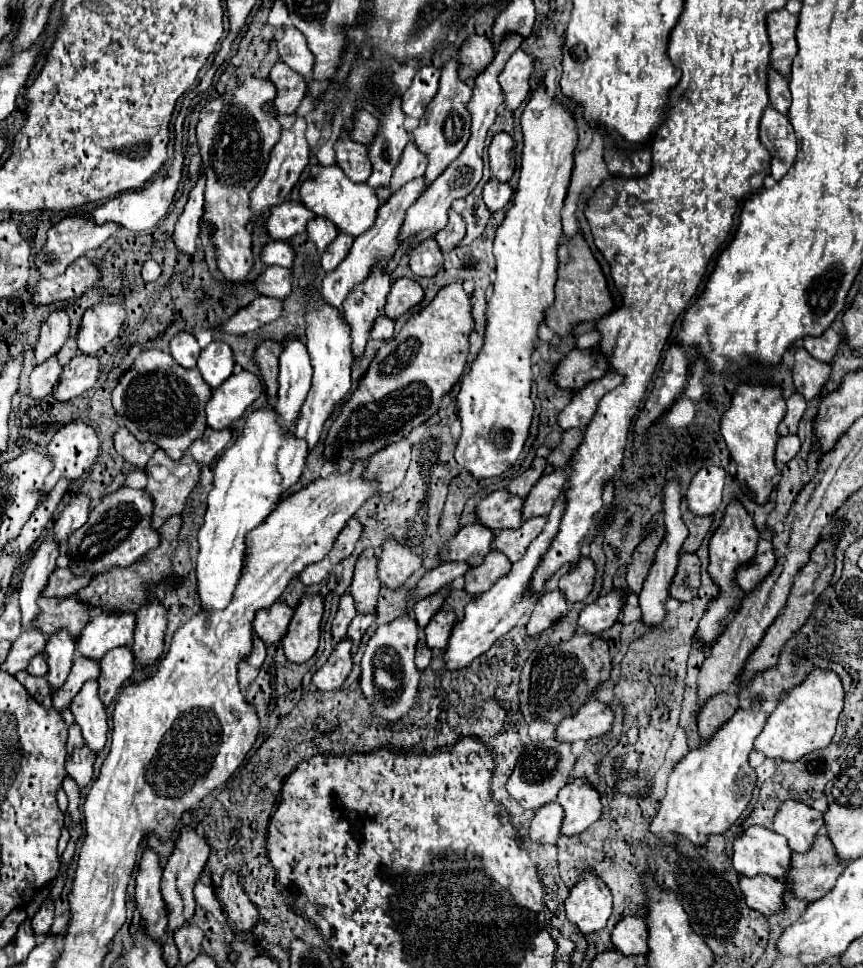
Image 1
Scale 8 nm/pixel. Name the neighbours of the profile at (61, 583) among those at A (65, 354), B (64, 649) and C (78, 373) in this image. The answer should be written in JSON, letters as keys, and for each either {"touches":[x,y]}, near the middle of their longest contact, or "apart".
{"A":"apart","B":"apart","C":"apart"}

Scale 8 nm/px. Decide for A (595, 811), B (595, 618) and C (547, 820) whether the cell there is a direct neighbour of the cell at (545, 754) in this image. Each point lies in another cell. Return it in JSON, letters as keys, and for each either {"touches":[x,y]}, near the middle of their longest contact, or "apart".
{"A":{"touches":[561,788]},"B":"apart","C":{"touches":[545,804]}}

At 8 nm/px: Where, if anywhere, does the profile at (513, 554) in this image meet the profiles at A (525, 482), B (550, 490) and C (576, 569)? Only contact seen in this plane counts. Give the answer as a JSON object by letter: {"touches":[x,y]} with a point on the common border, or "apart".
{"A":"apart","B":{"touches":[534,517]},"C":"apart"}

